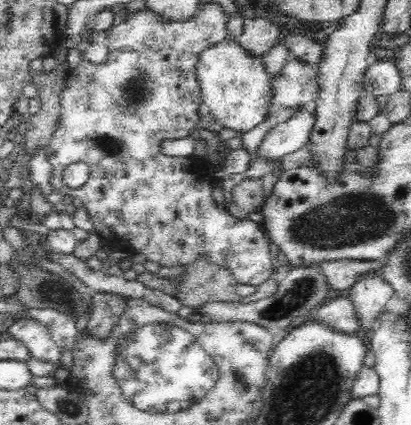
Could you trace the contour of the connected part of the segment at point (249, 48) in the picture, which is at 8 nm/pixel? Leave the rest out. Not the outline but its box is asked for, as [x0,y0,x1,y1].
[237,18,280,59]

